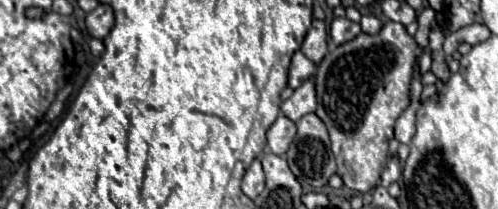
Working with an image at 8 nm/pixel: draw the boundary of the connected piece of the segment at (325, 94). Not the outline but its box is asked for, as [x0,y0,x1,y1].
[317,21,423,193]

